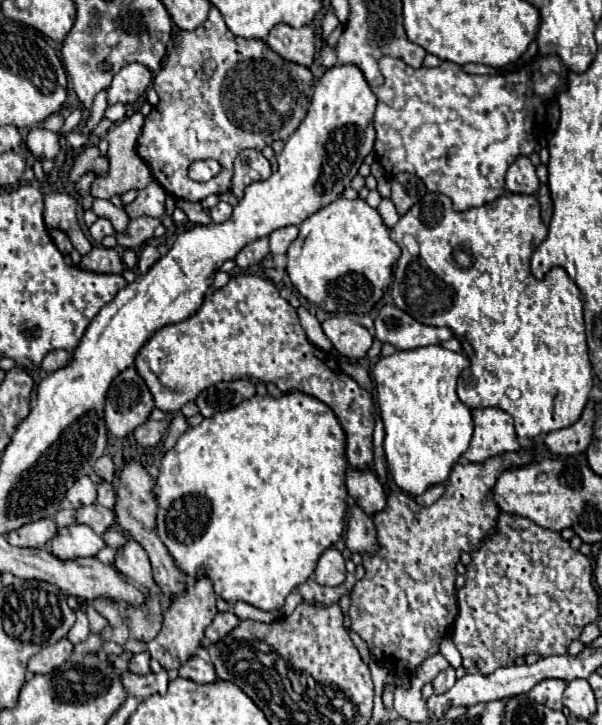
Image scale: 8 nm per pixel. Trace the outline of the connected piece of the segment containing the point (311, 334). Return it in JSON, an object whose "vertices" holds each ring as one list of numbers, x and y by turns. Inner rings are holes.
{"vertices":[[300,305,296,311,298,311,298,319,300,319,300,323,302,323,308,339,310,339,316,347,320,347,322,351,330,353,330,351,332,351,332,343,330,343,330,339,326,339,324,331,322,331,322,327,320,327,320,323,318,323,318,319,316,319,314,315,310,315,304,305]]}

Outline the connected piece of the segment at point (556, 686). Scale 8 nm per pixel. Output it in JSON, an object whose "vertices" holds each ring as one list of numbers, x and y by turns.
{"vertices":[[544,679,542,683,538,683,528,697,550,707,550,709,562,709,562,693,566,689,566,681,562,679]]}

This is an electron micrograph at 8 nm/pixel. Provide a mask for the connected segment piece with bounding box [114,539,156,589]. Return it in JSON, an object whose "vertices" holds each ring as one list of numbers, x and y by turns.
{"vertices":[[128,539,128,543,116,553,114,565,122,575,136,581,144,589,152,589,156,585,152,579,150,559,148,559,146,551,142,549,142,545,136,543,134,539]]}

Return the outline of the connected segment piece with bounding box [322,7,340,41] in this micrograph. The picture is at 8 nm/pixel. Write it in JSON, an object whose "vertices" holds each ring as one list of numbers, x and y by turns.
{"vertices":[[328,7,326,9,326,15,324,15,324,19,322,19,322,39,326,41,328,37,330,37,330,33,338,27,338,17,336,17,336,13,334,13,334,9,332,7]]}

